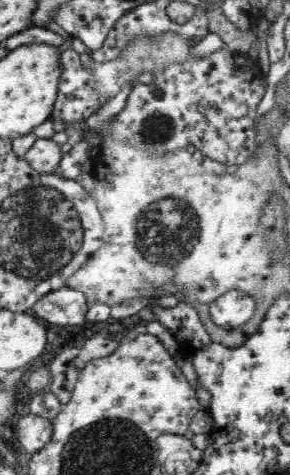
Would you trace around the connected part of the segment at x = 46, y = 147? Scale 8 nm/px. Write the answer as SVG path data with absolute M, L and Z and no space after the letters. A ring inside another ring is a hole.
M36 138L24 159L33 170L52 174L58 167L64 149L52 138Z

